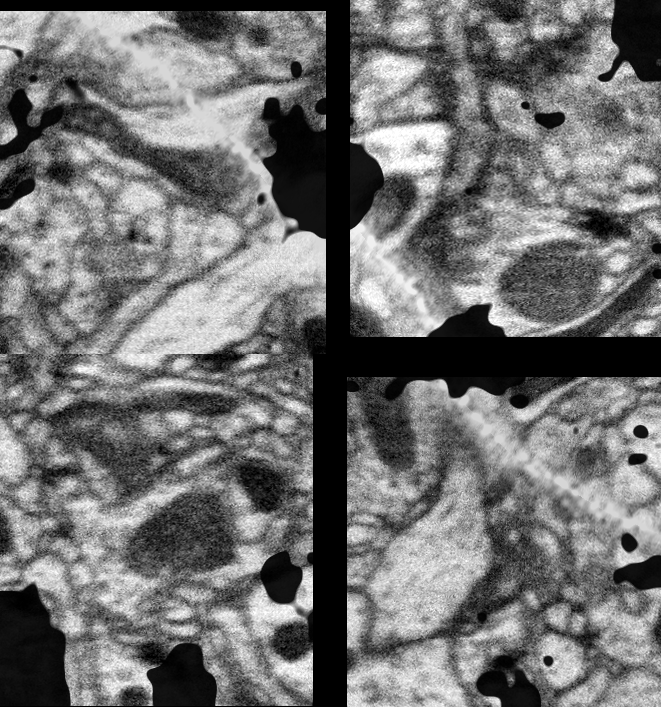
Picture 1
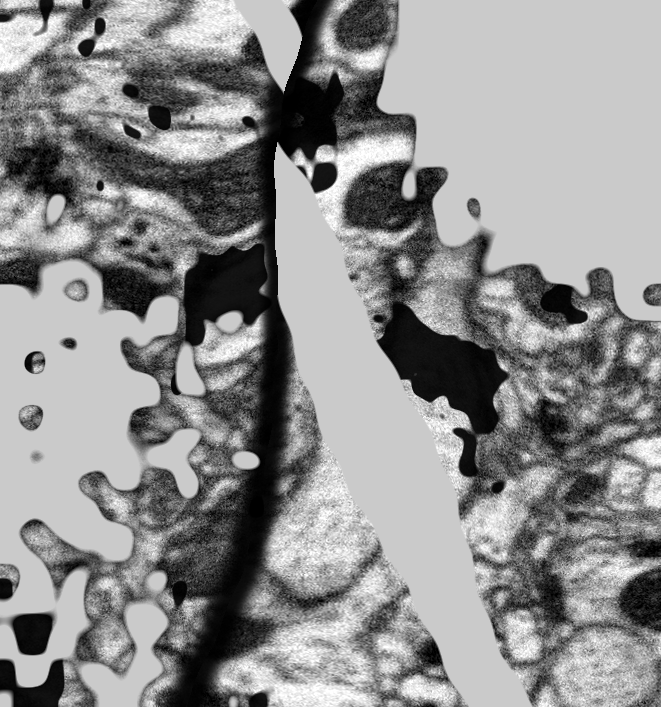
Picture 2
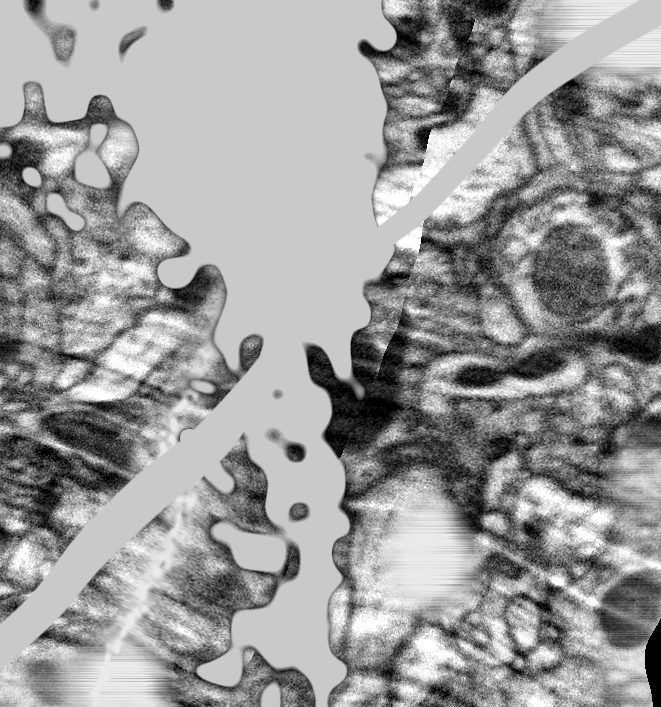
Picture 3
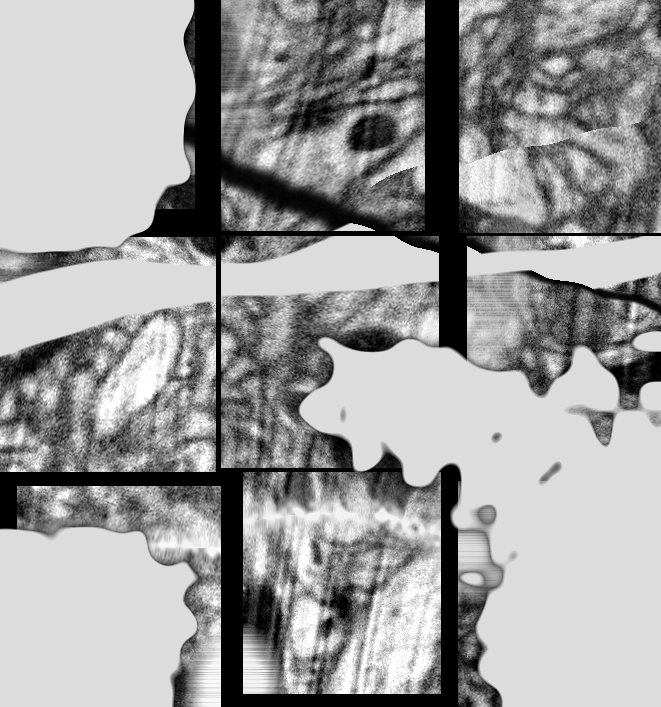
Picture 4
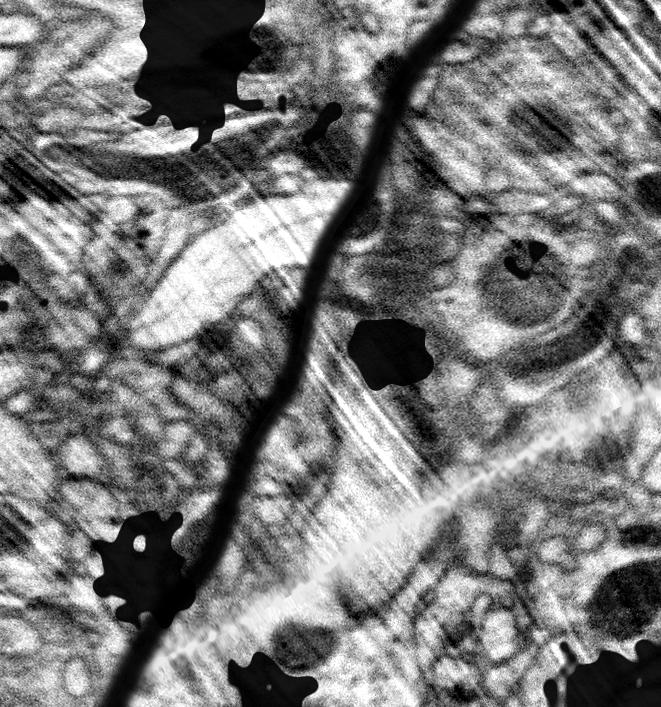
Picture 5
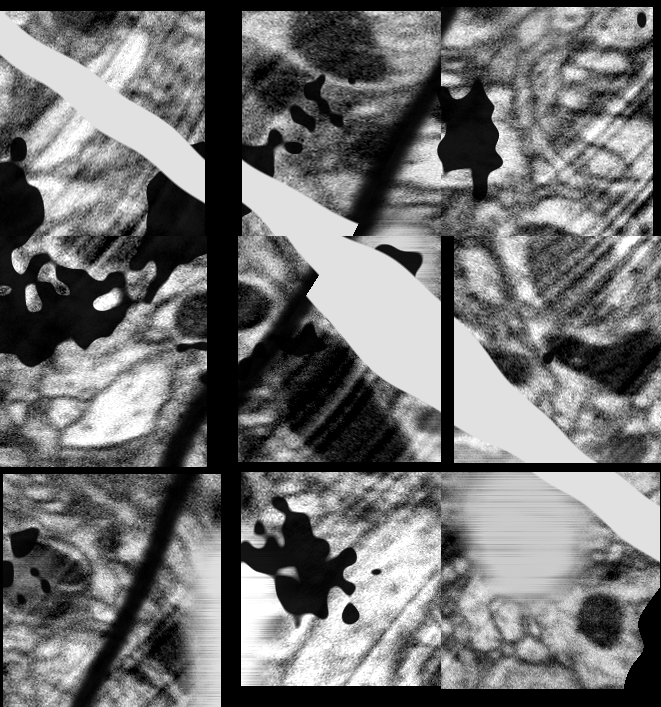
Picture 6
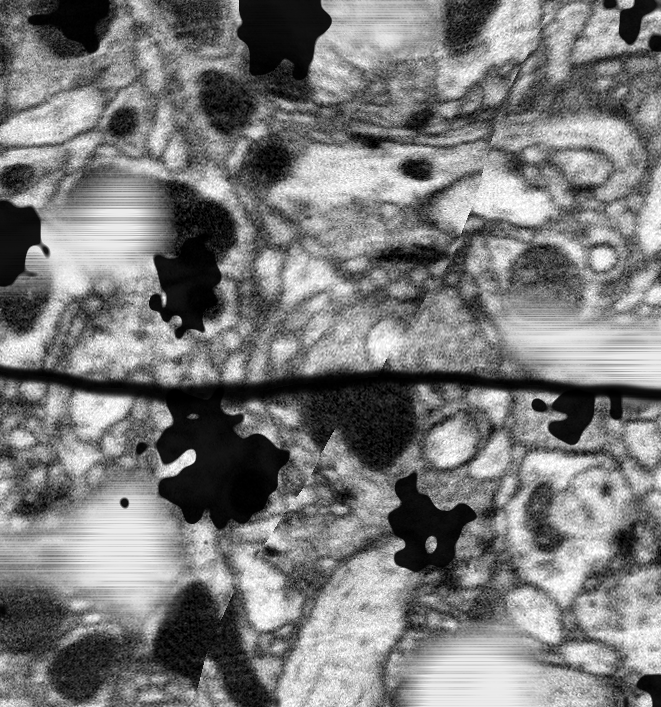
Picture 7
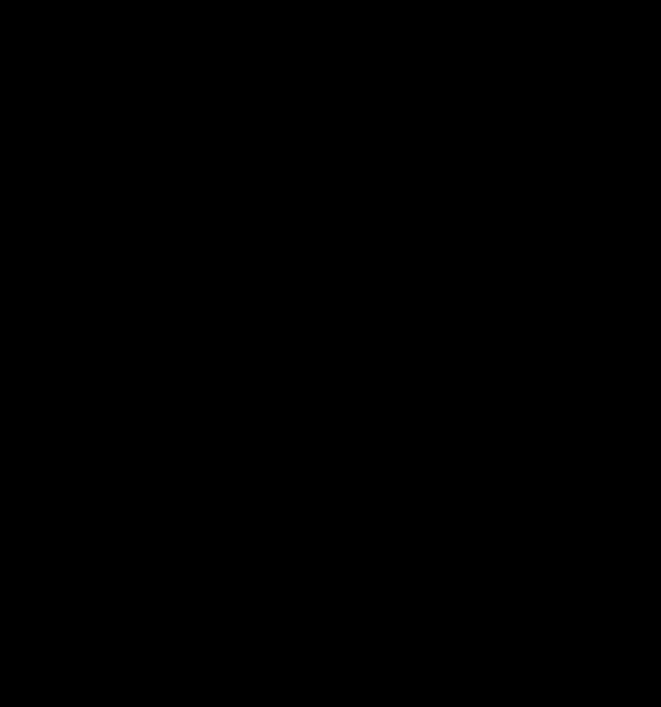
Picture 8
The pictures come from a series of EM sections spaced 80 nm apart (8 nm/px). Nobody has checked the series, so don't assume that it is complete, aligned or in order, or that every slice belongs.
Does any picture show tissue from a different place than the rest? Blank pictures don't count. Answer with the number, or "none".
none

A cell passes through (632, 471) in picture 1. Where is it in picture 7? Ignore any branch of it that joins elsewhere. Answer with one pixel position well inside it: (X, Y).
(646, 441)

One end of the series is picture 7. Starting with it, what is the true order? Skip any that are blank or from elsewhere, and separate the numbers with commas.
7, 4, 6, 3, 1, 5, 2

